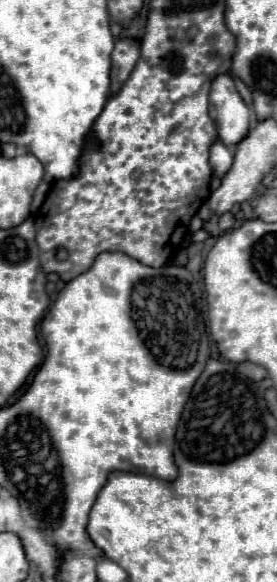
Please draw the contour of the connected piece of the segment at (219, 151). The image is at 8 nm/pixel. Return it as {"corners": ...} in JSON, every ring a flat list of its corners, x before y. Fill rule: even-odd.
{"corners":[[215,143,211,147,211,159,209,159,209,163,211,163,213,175,221,179,231,169,231,165,233,165,233,153,231,153,231,149,227,149,223,143]]}

